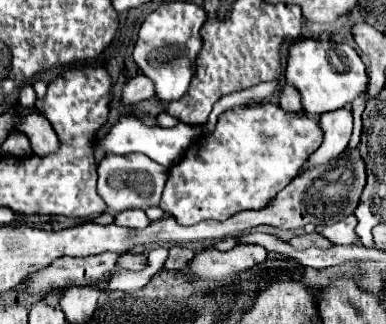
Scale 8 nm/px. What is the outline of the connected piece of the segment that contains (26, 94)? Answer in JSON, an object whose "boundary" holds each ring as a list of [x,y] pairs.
{"boundary":[[[29,84],[29,86],[23,86],[21,92],[19,92],[19,106],[21,106],[23,110],[31,110],[33,104],[35,104],[35,100],[37,100],[37,94],[35,94],[33,86],[31,86],[31,84]]]}

